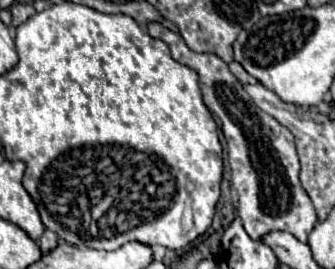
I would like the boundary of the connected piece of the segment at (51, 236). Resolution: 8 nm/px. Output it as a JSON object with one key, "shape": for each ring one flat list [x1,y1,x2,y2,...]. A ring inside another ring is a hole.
{"shape":[[44,230,44,234,42,234,42,238,38,240,38,244,40,244,40,248,42,248,42,252,50,252,50,248,54,248,56,244,58,244,58,234,56,232,52,232,52,230]]}

